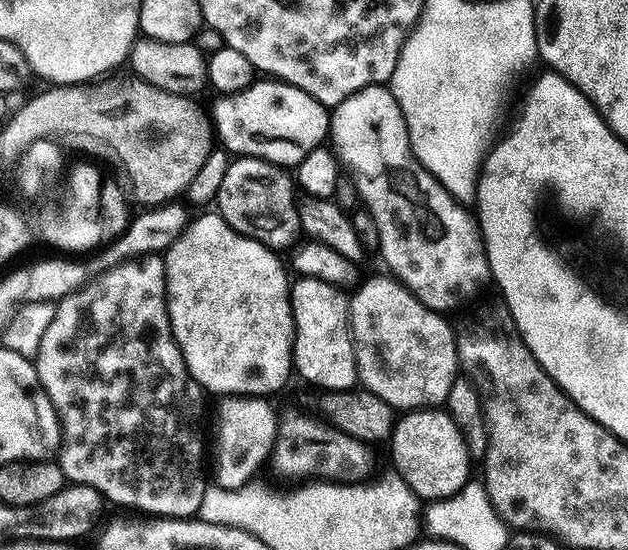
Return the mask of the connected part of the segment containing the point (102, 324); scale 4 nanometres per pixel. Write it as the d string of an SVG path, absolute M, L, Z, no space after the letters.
M146 255L132 261L124 261L116 268L106 270L96 279L90 280L76 293L61 298L56 302L56 306L51 324L39 343L35 364L39 383L43 391L47 391L57 412L57 418L61 420L59 464L66 482L95 487L95 491L99 491L106 502L114 501L115 504L126 505L129 509L142 509L145 512L142 514L145 515L166 519L192 518L199 511L199 503L203 503L203 495L207 488L207 469L201 466L205 461L205 449L207 453L207 441L201 438L201 412L205 409L205 401L201 398L201 384L191 375L169 322L169 303L165 300L164 256Z

